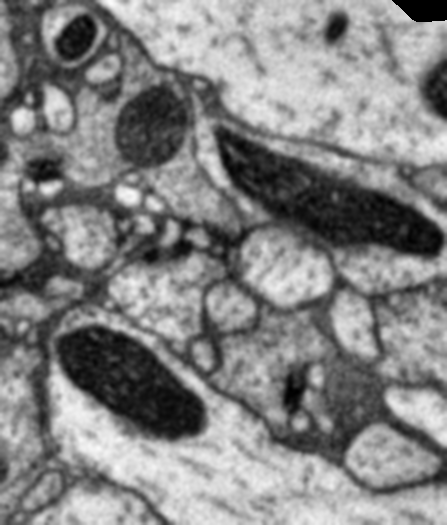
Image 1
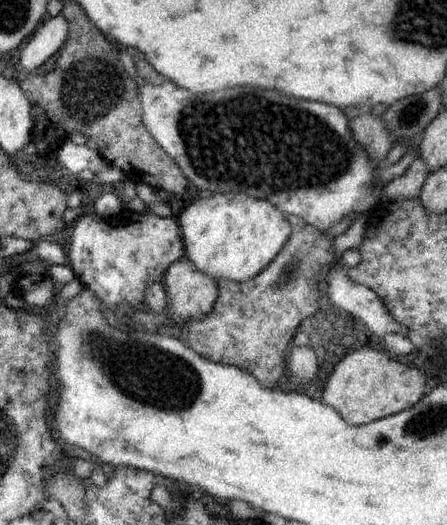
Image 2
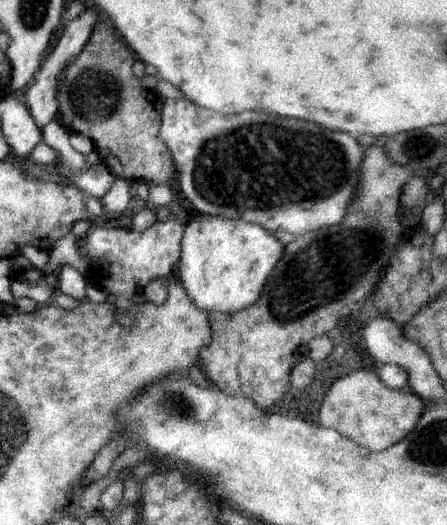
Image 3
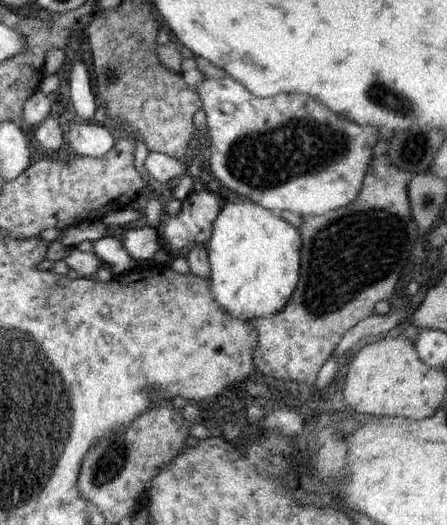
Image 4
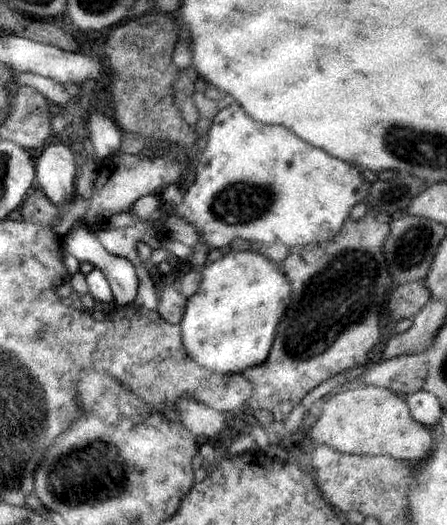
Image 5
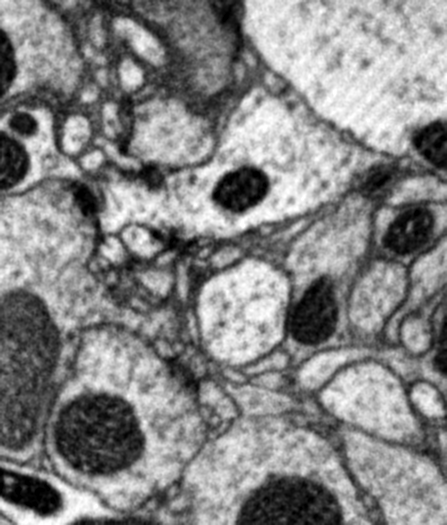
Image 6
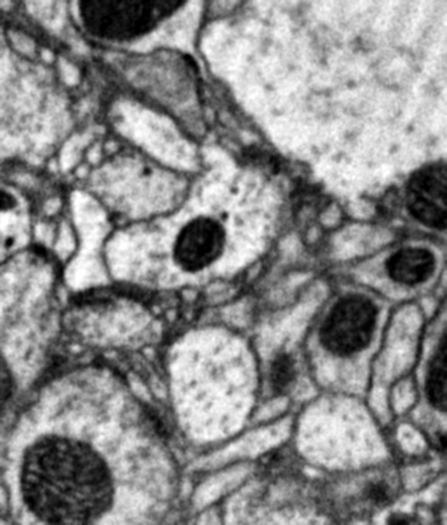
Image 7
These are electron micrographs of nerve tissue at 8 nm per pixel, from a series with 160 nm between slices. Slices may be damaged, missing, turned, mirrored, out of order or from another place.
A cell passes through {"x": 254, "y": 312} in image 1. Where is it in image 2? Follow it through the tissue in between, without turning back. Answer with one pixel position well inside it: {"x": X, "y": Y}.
{"x": 192, "y": 294}

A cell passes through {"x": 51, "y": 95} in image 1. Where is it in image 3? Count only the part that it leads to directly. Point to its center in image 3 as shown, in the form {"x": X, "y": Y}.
{"x": 23, "y": 135}

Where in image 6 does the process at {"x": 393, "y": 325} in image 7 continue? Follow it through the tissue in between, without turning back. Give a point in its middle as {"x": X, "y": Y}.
{"x": 427, "y": 275}

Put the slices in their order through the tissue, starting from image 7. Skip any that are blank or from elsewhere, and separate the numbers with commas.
7, 6, 5, 4, 3, 2, 1

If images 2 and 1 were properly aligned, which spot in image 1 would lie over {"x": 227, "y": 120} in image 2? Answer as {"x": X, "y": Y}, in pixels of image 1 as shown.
{"x": 278, "y": 169}

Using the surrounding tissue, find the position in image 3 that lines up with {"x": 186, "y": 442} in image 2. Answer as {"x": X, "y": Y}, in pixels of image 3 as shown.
{"x": 181, "y": 459}

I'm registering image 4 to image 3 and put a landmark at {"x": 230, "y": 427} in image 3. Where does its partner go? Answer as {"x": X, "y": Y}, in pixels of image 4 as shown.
{"x": 260, "y": 412}

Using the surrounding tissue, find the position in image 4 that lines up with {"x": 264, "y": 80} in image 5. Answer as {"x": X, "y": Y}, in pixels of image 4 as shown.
{"x": 272, "y": 50}

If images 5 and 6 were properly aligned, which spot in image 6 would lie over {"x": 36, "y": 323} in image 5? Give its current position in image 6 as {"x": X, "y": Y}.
{"x": 58, "y": 290}

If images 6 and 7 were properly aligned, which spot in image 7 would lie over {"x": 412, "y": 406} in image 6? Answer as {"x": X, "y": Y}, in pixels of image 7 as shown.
{"x": 402, "y": 445}

